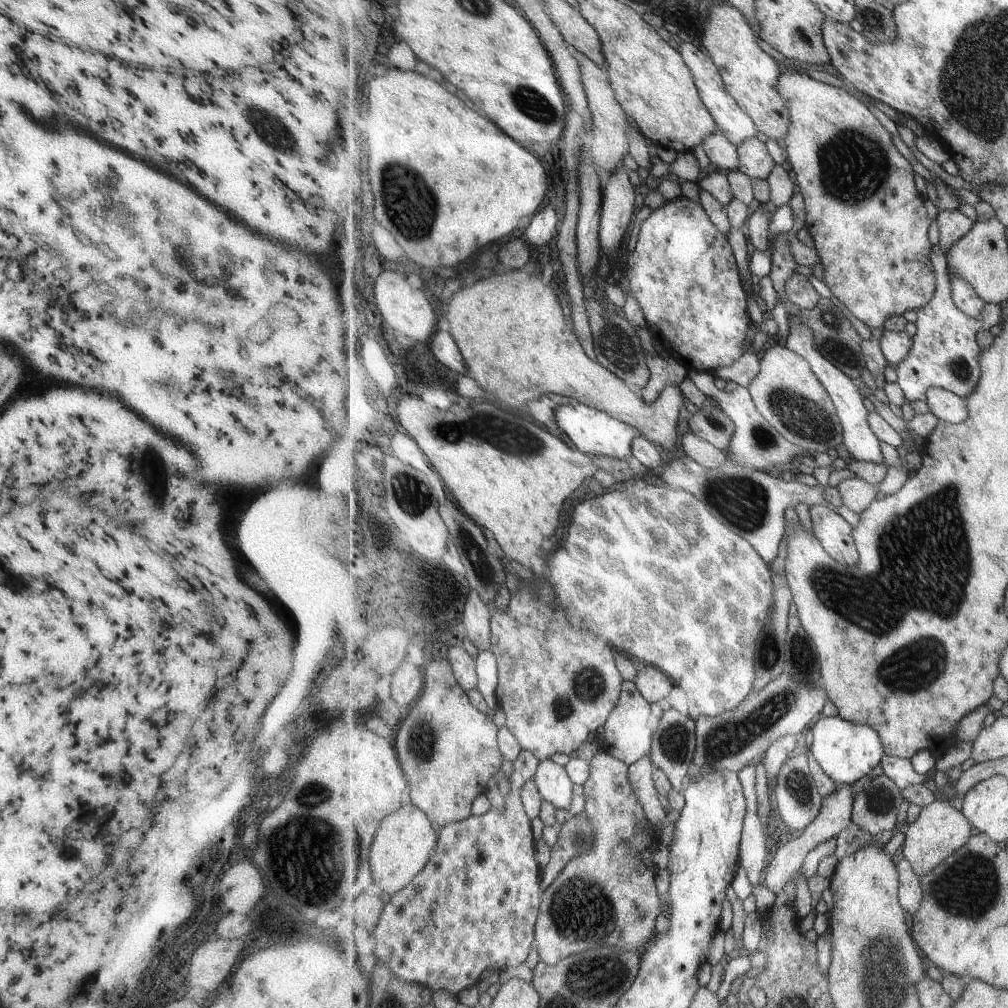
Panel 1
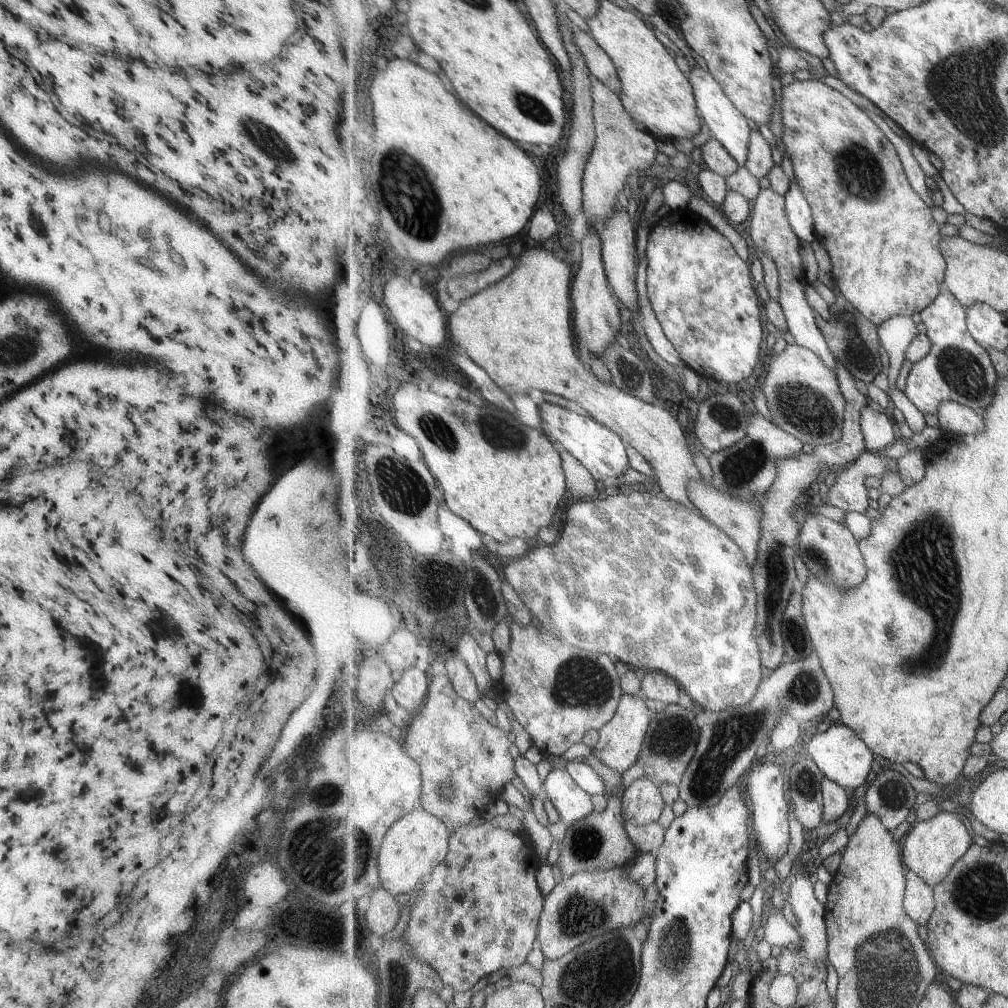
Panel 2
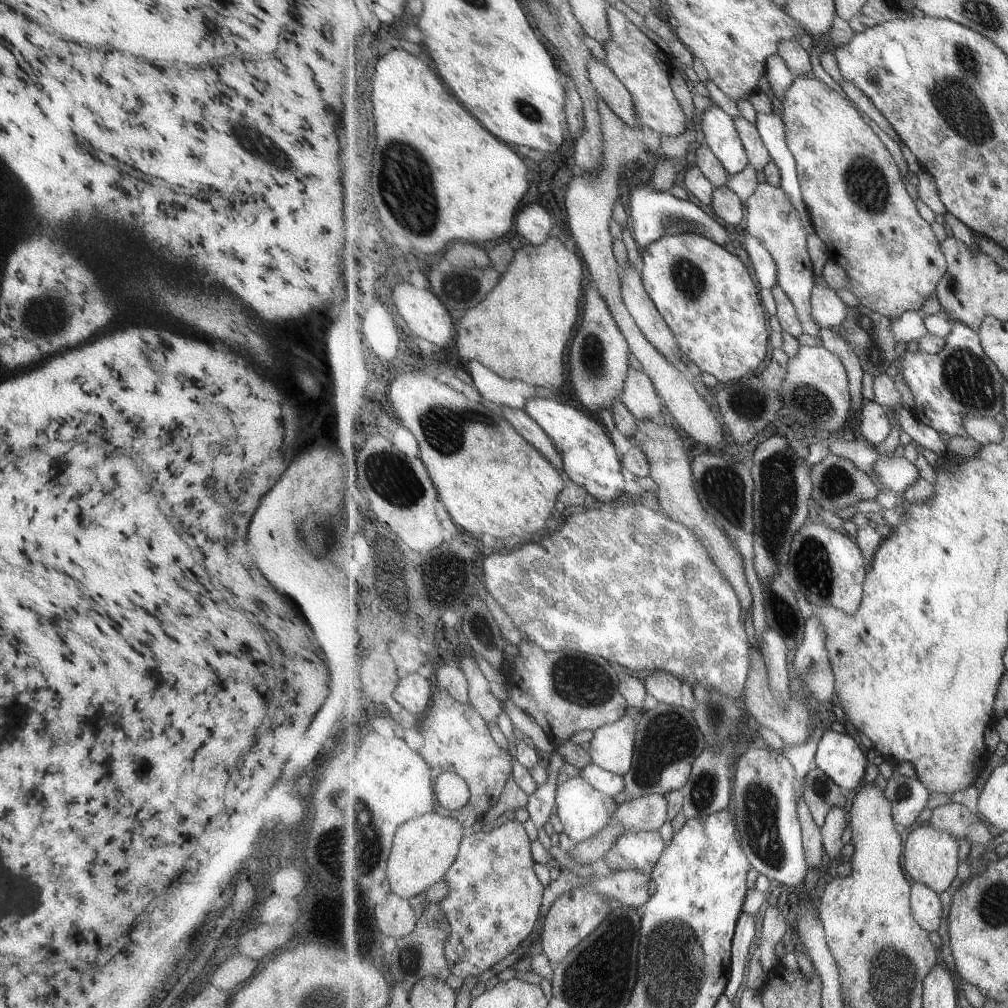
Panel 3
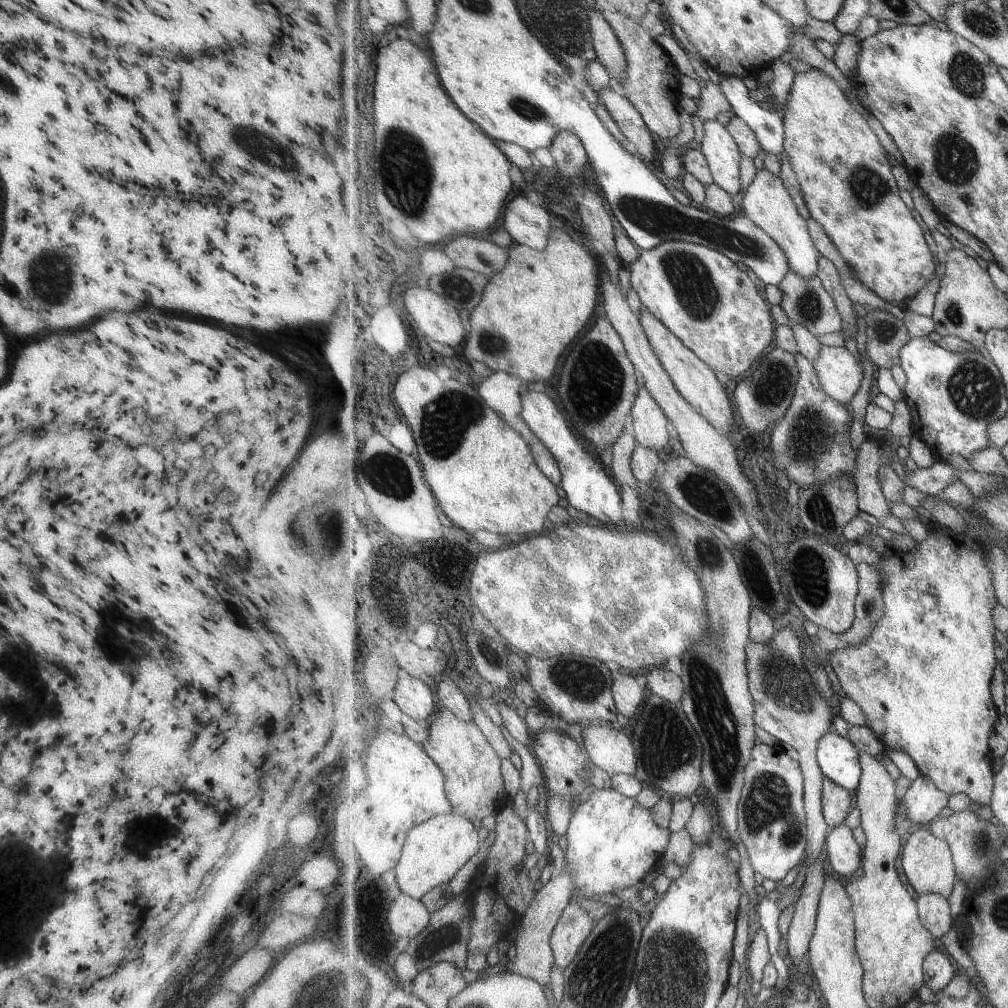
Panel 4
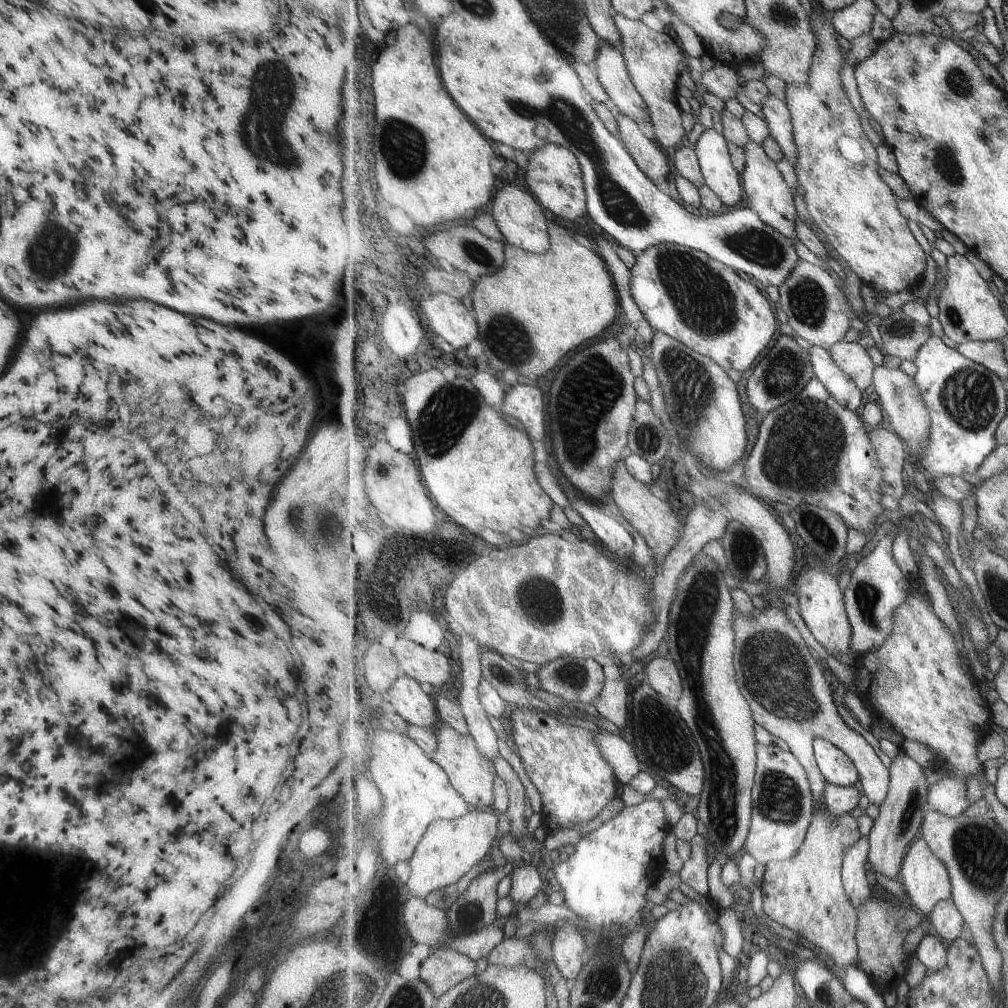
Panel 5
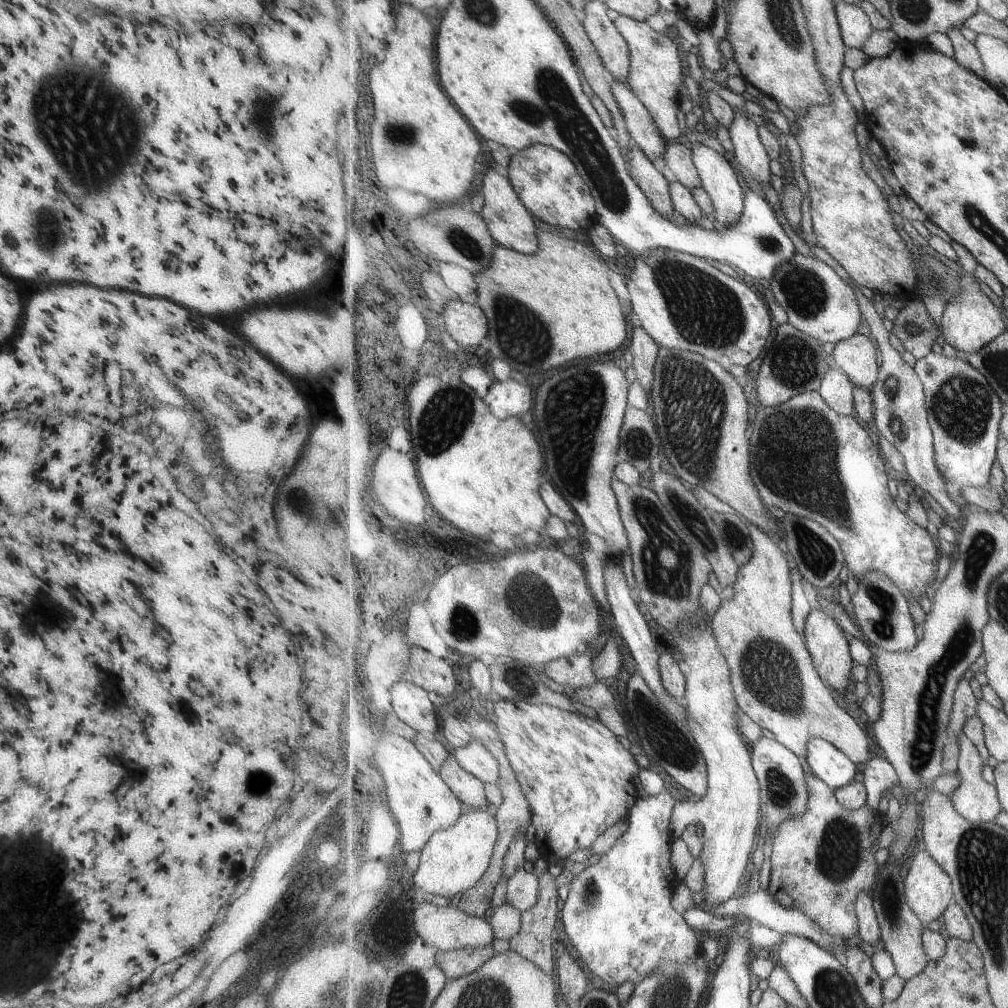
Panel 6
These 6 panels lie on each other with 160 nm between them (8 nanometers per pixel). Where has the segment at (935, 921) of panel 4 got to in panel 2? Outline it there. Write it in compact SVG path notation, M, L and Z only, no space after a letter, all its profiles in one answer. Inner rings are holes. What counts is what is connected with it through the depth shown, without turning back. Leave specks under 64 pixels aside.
M907 869L907 891L904 899L905 912L913 918L917 925L927 925L933 910L935 897L933 887L929 886L913 870Z

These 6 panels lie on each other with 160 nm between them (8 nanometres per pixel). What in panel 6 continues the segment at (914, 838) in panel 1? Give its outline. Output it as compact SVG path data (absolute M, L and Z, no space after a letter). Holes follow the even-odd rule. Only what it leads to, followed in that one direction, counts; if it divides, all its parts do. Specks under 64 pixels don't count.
M921 847L919 852L912 857L911 866L904 876L909 905L923 924L938 920L949 904L955 901L952 879L924 847Z

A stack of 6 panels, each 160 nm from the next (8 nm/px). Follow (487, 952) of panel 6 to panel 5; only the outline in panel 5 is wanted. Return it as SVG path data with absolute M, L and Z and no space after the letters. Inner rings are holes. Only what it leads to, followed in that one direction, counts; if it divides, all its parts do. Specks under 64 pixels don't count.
M437 949L422 966L420 978L438 996L477 973L477 962L453 949Z

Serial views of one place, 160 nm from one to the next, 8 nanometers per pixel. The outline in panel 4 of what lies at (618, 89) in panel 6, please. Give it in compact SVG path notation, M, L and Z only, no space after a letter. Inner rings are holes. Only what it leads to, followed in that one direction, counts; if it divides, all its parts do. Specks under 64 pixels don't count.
M591 8L589 16L598 61L607 68L613 78L623 83L628 77L628 60L624 46L602 11Z

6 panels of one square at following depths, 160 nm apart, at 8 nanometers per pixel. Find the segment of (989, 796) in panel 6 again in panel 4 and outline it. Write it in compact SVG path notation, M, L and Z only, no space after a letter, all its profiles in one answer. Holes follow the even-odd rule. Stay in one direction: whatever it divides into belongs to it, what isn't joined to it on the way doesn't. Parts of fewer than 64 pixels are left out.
M921 774L902 792L901 805L908 808L908 818L911 822L929 826L937 814L947 808L949 796L950 794L941 790L932 778Z

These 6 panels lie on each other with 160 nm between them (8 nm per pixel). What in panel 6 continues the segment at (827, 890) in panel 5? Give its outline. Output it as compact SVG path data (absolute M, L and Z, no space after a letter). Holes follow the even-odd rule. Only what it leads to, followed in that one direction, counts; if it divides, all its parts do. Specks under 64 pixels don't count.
M813 773L807 774L807 784L809 784L810 797L807 812L803 816L786 818L774 836L768 891L785 908L805 912L836 941L856 941L860 935L860 923L855 900L863 890L870 892L870 888L877 884L880 866L877 866L875 854L879 850L879 836L884 829L883 816L869 804L859 810L848 810L845 806L841 806L836 798L835 789Z

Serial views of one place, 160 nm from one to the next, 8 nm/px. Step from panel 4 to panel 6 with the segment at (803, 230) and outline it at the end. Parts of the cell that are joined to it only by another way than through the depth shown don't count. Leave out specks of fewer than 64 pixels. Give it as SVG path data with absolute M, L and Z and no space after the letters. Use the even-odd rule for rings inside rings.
M734 112L730 133L736 146L735 156L750 190L761 193L761 186L771 182L771 159L762 143L760 127L741 112Z

